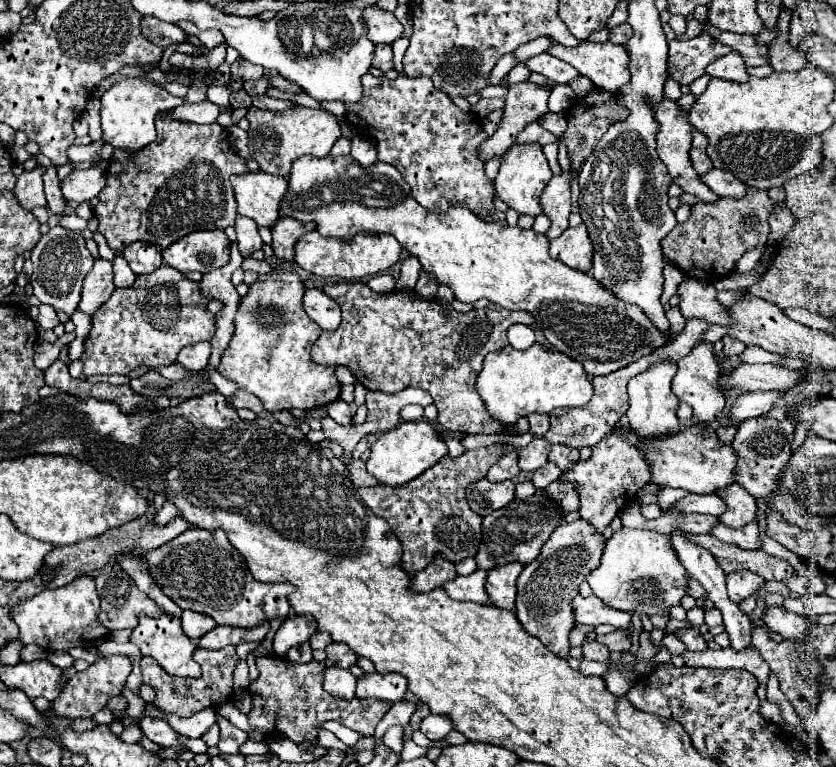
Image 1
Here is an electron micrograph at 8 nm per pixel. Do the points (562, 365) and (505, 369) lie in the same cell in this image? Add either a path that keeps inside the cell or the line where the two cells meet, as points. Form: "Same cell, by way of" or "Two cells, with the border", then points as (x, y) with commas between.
Same cell, by way of (533, 374)

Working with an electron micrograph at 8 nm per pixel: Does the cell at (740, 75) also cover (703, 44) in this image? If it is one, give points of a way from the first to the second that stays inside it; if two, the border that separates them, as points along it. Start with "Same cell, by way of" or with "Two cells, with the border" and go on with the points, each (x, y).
Two cells, with the border (705, 74), (705, 68), (709, 64), (712, 64), (715, 60), (722, 58), (723, 56), (725, 56), (725, 54), (728, 54), (730, 51)

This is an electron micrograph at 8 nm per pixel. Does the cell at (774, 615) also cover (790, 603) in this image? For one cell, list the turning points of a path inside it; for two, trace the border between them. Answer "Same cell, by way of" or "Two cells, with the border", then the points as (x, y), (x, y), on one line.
Two cells, with the border (783, 605), (787, 610), (790, 610), (795, 614), (804, 617), (809, 617)

